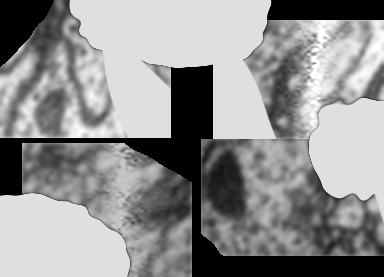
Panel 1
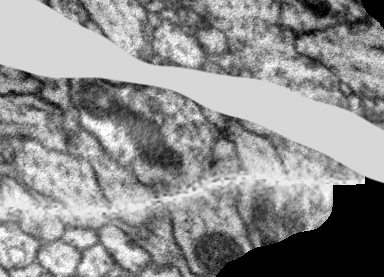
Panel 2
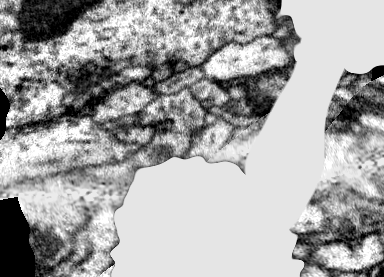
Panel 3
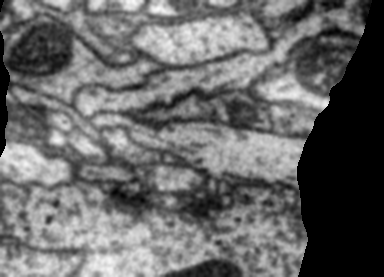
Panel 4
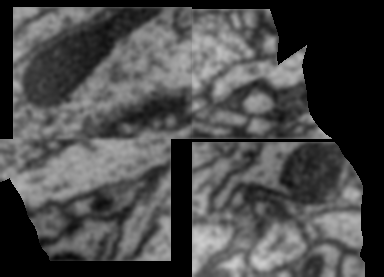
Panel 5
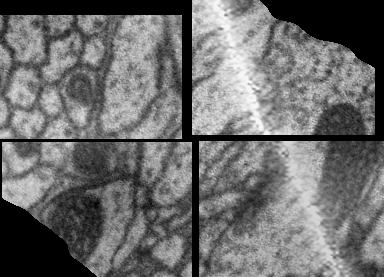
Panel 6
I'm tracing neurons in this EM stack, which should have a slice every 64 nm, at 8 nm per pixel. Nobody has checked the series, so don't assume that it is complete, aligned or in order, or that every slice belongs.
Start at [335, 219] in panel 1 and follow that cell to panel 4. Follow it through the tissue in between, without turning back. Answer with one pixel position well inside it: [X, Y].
[177, 179]

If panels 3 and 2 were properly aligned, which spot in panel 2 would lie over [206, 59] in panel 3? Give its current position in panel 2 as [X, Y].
[252, 134]

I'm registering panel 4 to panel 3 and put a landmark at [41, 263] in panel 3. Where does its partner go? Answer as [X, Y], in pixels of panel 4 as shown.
[327, 55]

